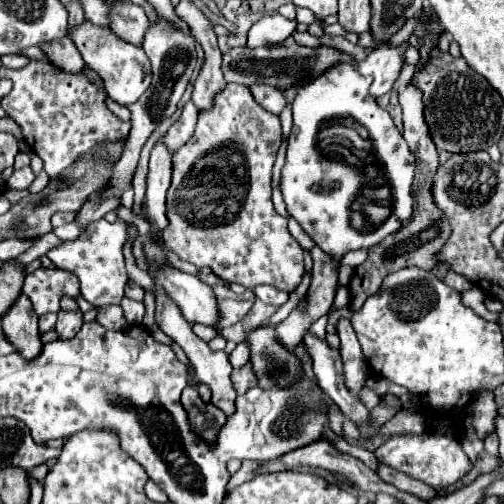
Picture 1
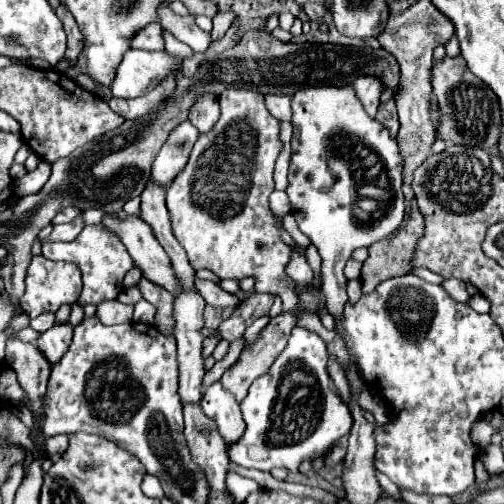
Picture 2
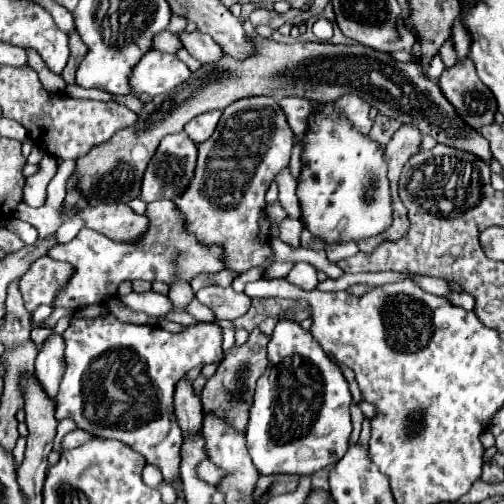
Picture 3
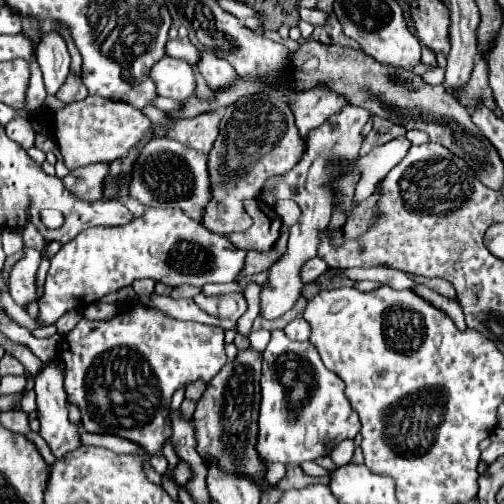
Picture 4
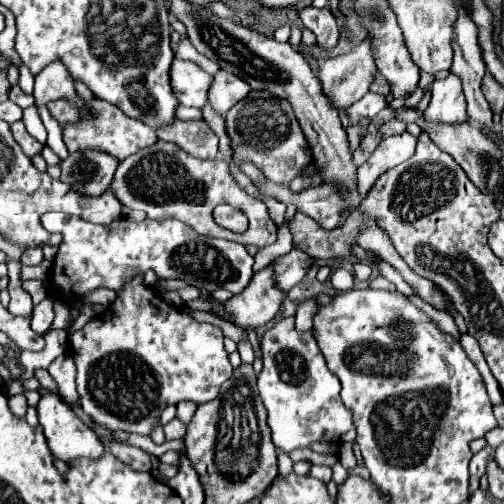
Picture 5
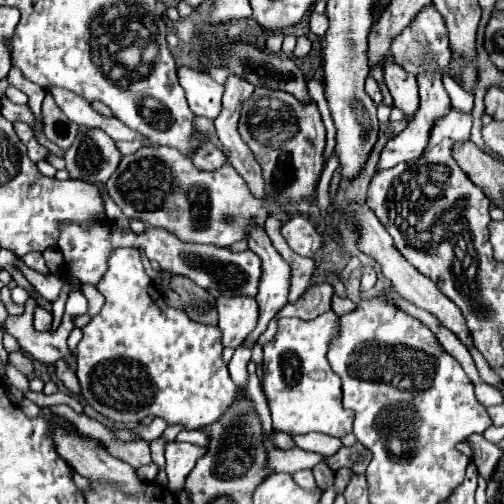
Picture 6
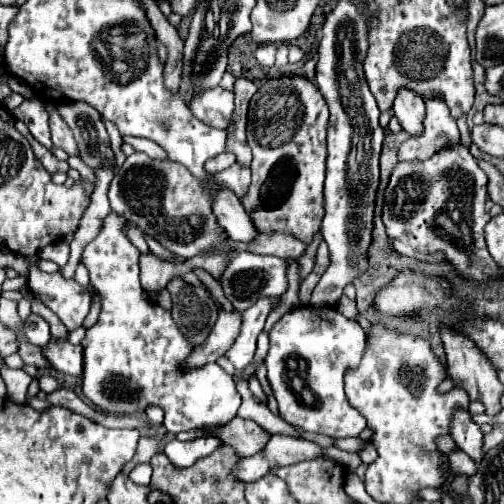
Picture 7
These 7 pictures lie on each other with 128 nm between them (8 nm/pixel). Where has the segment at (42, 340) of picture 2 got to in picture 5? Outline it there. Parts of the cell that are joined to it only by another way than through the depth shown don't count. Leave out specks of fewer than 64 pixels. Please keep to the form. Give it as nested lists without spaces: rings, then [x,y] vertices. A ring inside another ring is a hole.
[[[40,388],[40,392],[42,392],[42,398],[38,404],[38,420],[40,420],[40,426],[44,428],[44,436],[48,440],[52,454],[64,462],[72,462],[76,458],[98,460],[100,456],[104,456],[106,446],[98,440],[98,436],[56,394],[52,394],[44,388]]]

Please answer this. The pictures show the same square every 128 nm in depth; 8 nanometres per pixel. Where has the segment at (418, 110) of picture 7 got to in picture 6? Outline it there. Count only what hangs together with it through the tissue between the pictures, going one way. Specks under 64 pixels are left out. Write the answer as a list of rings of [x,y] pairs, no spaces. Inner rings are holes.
[[[392,58],[384,62],[384,80],[394,98],[394,106],[404,112],[404,116],[414,116],[418,112],[418,84],[416,78],[404,72]]]

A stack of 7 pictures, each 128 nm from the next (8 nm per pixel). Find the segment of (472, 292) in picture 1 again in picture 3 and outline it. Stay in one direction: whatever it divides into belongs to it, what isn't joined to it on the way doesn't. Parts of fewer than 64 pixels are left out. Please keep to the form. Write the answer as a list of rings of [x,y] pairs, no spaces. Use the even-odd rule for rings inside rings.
[[[414,276],[412,278],[416,284],[420,284],[420,288],[424,288],[426,292],[432,294],[448,294],[448,282],[446,280],[436,280],[436,278],[428,278],[428,276]]]

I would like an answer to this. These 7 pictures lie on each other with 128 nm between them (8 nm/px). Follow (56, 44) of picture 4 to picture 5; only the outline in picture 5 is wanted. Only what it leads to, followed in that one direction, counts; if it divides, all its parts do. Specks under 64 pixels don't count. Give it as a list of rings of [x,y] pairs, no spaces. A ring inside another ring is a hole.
[[[52,62],[44,68],[44,72],[40,72],[36,76],[36,84],[34,84],[34,104],[36,106],[42,106],[42,104],[48,104],[52,100],[68,100],[76,110],[78,110],[78,116],[88,116],[88,104],[84,98],[80,98],[80,94],[76,92],[74,88],[74,80],[70,78],[66,66],[62,62]]]

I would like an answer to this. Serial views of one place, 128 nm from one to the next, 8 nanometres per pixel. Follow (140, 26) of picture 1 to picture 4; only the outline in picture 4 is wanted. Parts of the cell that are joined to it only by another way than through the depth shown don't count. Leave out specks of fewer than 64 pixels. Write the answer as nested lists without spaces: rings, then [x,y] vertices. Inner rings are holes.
[[[188,38],[168,40],[166,54],[172,56],[172,58],[182,58],[182,60],[190,62],[192,66],[198,66],[198,62],[200,62],[200,50],[194,44],[190,44]]]

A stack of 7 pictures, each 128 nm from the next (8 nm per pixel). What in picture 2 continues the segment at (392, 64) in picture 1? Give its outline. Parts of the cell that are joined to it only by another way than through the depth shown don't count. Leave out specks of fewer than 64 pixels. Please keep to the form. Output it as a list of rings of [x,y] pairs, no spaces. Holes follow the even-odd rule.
[[[362,76],[354,82],[354,90],[356,96],[360,98],[364,110],[368,112],[368,116],[376,116],[376,108],[380,104],[380,94],[382,94],[382,84],[380,80],[372,78],[372,76]]]

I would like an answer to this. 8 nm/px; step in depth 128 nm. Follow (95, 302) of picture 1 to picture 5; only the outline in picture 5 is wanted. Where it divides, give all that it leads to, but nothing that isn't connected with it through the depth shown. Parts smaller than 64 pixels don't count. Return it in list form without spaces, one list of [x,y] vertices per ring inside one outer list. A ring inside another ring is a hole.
[[[48,212],[42,216],[42,224],[50,232],[64,236],[50,272],[50,276],[56,276],[56,288],[60,292],[73,290],[80,297],[100,286],[120,290],[136,272],[144,274],[148,268],[152,268],[158,278],[178,278],[208,292],[224,288],[232,294],[242,292],[254,274],[254,258],[242,244],[200,236],[180,220],[160,222],[146,218],[144,222],[130,222],[128,218],[120,218],[102,226],[64,212]],[[48,296],[46,300],[42,300],[34,308],[34,314],[32,314],[32,330],[38,332],[38,334],[44,334],[52,326],[52,320],[54,320],[52,300],[54,300],[54,296]]]

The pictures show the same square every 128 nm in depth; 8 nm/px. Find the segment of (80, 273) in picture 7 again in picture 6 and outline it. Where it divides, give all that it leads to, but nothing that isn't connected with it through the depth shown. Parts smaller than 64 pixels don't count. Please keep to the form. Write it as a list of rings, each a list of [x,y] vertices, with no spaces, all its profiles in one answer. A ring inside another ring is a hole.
[[[90,284],[81,285],[80,290],[88,300],[88,314],[91,317],[98,315],[105,302],[104,296]]]

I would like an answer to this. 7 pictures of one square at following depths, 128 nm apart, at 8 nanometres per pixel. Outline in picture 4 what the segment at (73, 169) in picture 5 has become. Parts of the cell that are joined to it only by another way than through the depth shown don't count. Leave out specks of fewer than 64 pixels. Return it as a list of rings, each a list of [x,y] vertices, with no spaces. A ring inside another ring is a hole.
[[[96,162],[80,170],[72,170],[68,176],[62,178],[62,182],[74,196],[94,202],[102,198],[104,176],[108,176],[108,162]]]

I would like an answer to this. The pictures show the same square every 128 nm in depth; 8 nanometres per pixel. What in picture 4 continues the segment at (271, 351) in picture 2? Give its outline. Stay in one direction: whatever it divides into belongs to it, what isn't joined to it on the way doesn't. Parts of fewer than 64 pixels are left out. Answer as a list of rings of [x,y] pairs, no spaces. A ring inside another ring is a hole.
[[[252,348],[238,352],[236,360],[228,362],[208,384],[206,392],[198,400],[192,420],[196,432],[196,450],[200,452],[206,466],[216,460],[224,472],[246,476],[256,482],[260,482],[260,472],[264,470],[264,460],[260,460],[260,454],[256,452],[260,364],[262,356]]]

